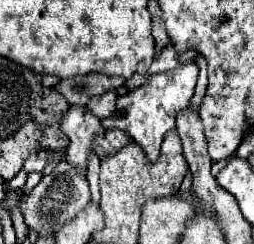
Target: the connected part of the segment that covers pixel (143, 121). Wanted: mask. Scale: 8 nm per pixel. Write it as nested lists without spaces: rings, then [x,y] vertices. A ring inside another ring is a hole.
[[[184,63],[174,71],[152,75],[142,87],[132,89],[128,95],[118,97],[116,113],[108,119],[102,119],[104,129],[122,129],[126,135],[132,137],[134,143],[138,143],[146,155],[146,159],[152,163],[160,155],[160,145],[164,141],[164,135],[176,127],[176,117],[188,109],[190,99],[194,95],[198,77],[196,63]]]

